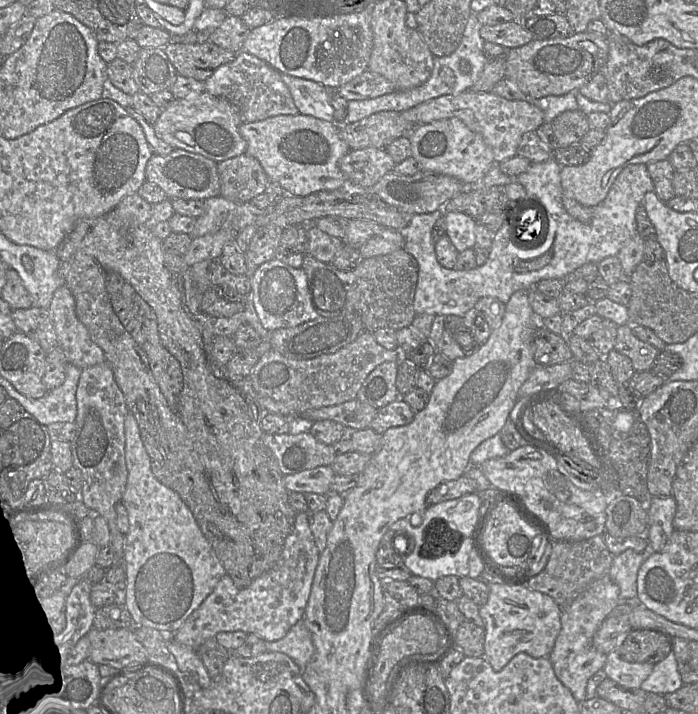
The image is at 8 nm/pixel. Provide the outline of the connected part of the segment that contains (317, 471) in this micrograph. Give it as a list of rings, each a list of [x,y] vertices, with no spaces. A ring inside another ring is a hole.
[[[318,466],[284,476],[284,485],[289,492],[318,493],[329,495],[335,473],[329,466]]]

